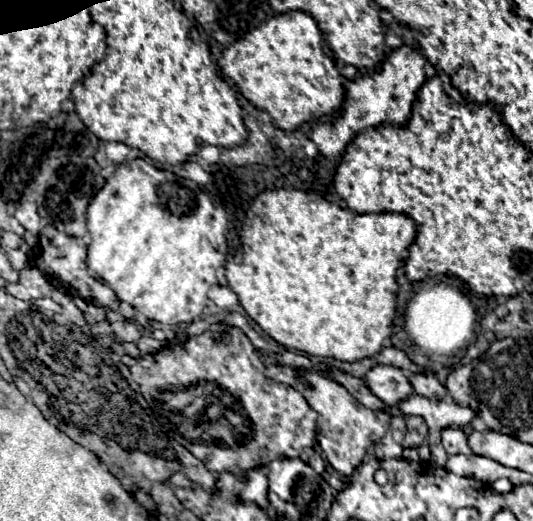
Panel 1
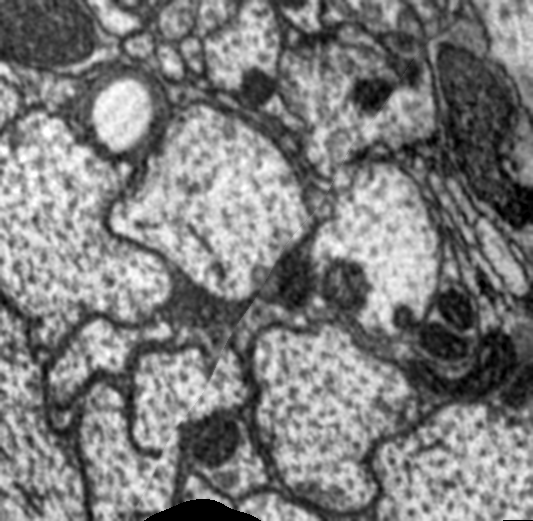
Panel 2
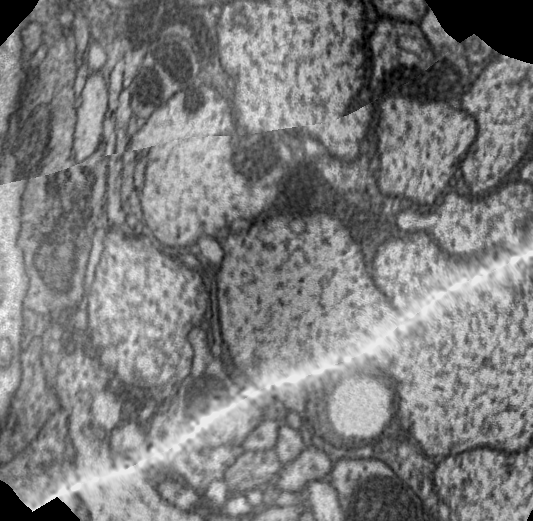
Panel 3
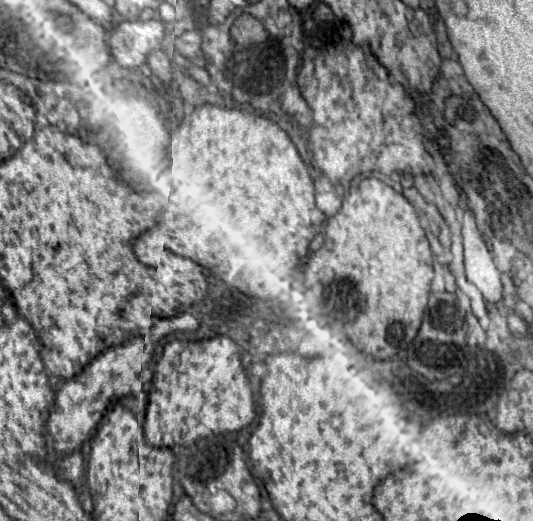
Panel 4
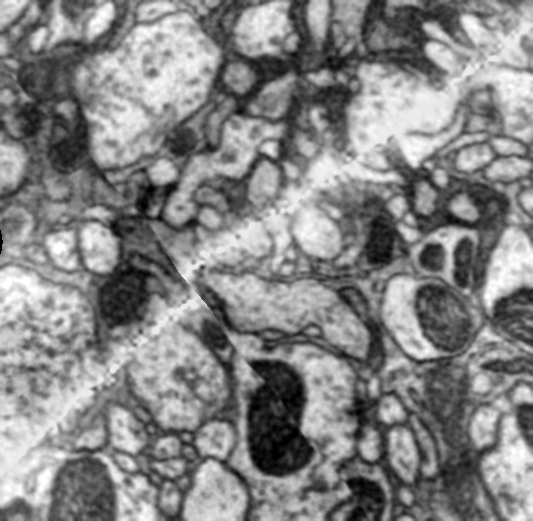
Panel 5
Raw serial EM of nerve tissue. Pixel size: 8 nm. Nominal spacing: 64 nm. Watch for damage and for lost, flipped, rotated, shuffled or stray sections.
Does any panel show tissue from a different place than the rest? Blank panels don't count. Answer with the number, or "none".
5

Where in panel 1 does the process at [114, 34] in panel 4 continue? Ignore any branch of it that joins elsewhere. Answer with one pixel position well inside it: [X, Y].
[425, 383]

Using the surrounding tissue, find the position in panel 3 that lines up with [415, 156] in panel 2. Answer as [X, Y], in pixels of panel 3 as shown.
[131, 227]

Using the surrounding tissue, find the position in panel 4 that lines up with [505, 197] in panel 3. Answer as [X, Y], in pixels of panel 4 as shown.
[84, 420]

